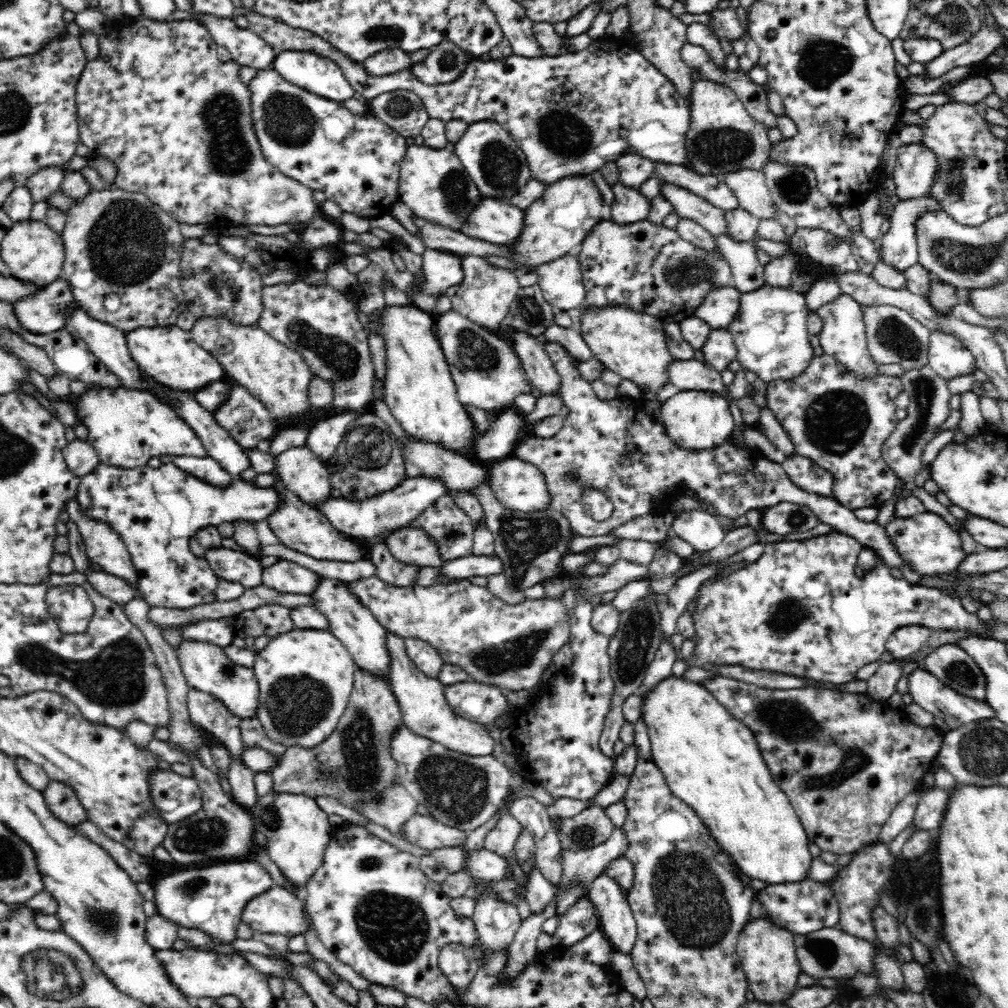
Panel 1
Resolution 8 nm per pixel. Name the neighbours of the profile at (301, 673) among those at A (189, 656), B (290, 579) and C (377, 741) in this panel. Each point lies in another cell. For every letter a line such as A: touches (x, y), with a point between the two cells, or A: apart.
A: touches (257, 691)
B: apart
C: touches (337, 722)

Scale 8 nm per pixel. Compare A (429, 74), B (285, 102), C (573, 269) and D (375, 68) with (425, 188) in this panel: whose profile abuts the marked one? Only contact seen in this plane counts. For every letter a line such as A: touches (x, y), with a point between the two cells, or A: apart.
A: apart
B: touches (398, 174)
C: apart
D: apart

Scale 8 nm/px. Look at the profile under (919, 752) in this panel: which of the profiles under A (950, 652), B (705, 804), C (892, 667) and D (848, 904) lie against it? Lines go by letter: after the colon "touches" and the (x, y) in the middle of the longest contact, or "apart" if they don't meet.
A: apart
B: touches (762, 757)
C: touches (874, 697)
D: touches (865, 845)

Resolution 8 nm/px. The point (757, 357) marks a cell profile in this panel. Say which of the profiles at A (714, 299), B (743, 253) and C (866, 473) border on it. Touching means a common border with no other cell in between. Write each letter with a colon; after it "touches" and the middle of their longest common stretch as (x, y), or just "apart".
A: touches (737, 311)
B: touches (755, 290)
C: touches (793, 377)

